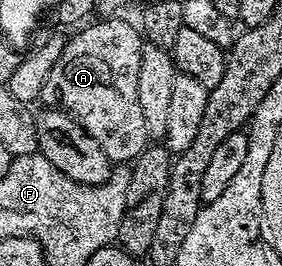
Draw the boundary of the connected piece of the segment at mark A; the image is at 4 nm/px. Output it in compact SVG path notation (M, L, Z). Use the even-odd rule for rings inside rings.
M102 18L99 24L90 24L83 32L69 37L52 73L52 84L62 95L65 111L82 123L84 128L100 142L106 155L114 162L130 162L148 147L148 133L144 122L144 110L140 110L140 93L136 86L140 82L140 54L144 36L122 18Z

